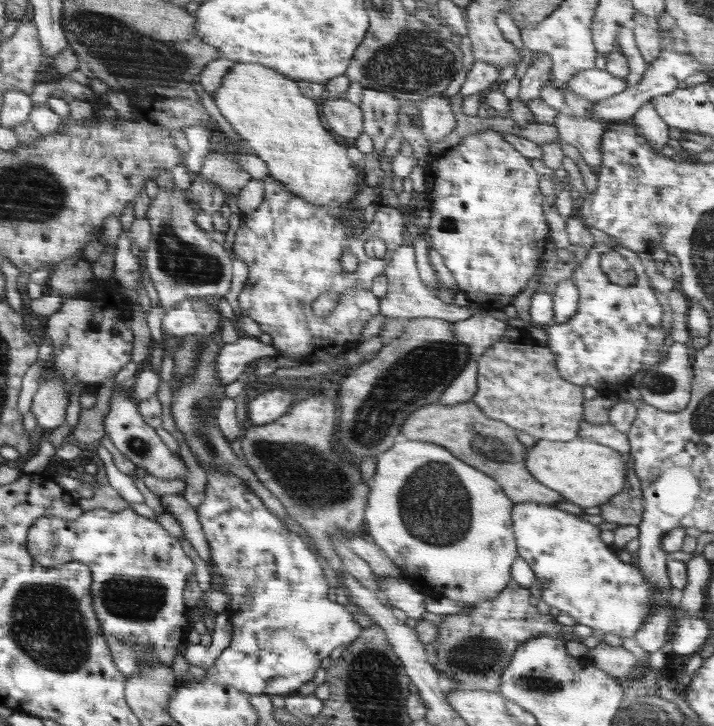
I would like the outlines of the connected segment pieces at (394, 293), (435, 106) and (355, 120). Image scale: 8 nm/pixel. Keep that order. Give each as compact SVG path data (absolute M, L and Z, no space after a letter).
M407 240L403 246L394 250L390 262L386 265L383 276L387 278L387 294L380 298L380 307L378 315L384 316L386 321L392 318L418 318L430 317L441 318L447 321L456 322L468 319L472 315L472 306L458 306L455 304L446 304L438 297L435 297L427 286L423 284L416 266L415 250L412 242Z
M430 96L418 104L422 119L422 135L428 144L440 142L456 127L457 120L453 114L450 98Z
M346 98L323 99L323 115L328 126L344 138L354 142L366 130L363 124L364 112Z

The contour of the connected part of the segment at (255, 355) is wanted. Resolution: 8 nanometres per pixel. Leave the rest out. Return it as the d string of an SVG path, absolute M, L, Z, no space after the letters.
M242 335L234 344L226 344L219 348L216 356L214 372L222 386L238 380L246 365L262 357L276 357L279 350L267 338Z

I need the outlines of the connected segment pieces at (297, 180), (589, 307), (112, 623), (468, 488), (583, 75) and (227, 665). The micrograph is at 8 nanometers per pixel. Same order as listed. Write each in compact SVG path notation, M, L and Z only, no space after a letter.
M237 62L236 66L222 78L222 84L212 98L220 114L245 140L248 151L266 162L270 176L284 183L288 192L302 197L309 204L327 209L327 212L341 224L358 225L364 220L364 210L354 206L352 200L360 190L362 174L354 170L346 148L340 148L338 142L334 142L332 134L326 132L326 128L322 128L316 102L312 97L304 96L303 92L298 90L298 85L291 77L258 62Z
M596 243L588 252L588 257L582 260L571 277L571 282L579 291L578 312L566 322L566 324L544 325L548 335L548 347L555 354L558 362L559 372L572 384L593 386L598 395L618 395L620 387L628 387L630 376L634 376L642 368L652 369L664 362L666 357L662 356L662 340L666 336L660 318L662 318L662 306L654 296L654 290L650 288L650 278L644 274L644 266L640 264L637 254L624 247L615 249L624 256L631 264L635 273L636 281L634 288L620 288L608 280L606 274L601 270L600 260L604 254L611 250L605 243Z
M97 508L83 512L78 519L74 520L63 517L44 517L43 519L39 519L38 522L31 527L30 534L28 535L28 548L30 549L33 559L46 567L58 567L59 565L71 563L72 561L78 561L88 565L94 580L91 584L91 592L94 598L94 608L98 622L100 622L100 628L106 639L114 664L119 666L120 672L123 673L126 678L130 678L130 676L134 676L140 672L140 664L144 662L144 659L142 659L144 656L146 656L146 658L154 658L156 662L160 662L160 664L164 664L164 666L171 666L172 662L174 662L174 656L176 656L176 652L178 652L178 646L186 643L186 637L192 629L188 619L190 609L186 608L184 604L183 591L187 588L189 578L195 575L195 568L194 563L184 551L178 538L173 537L163 525L160 525L157 521L151 520L150 518L139 515L134 509L112 511L111 509Z
M399 435L395 439L394 446L377 458L377 466L374 476L371 478L372 493L367 504L368 535L374 539L378 547L382 548L388 558L402 569L402 578L421 589L427 594L444 596L468 605L478 605L484 601L500 595L500 591L508 588L512 580L512 563L519 556L518 539L514 531L515 502L503 492L496 479L483 473L473 465L456 458L444 445L434 445L431 442L408 440Z
M590 68L584 72L578 72L574 78L566 82L566 86L560 89L568 89L576 93L578 97L586 97L594 102L604 100L627 88L627 82L610 74L605 68Z
M212 469L208 471L207 481L204 492L204 501L198 505L197 513L199 516L199 521L210 546L210 556L212 556L212 563L207 566L207 570L212 574L222 575L222 592L230 598L230 609L226 610L229 613L230 622L233 626L233 631L231 634L231 641L228 647L222 650L220 656L216 658L214 664L211 667L205 669L205 678L208 680L215 681L220 685L227 685L228 687L239 690L239 692L247 693L248 695L272 695L272 694L288 694L290 690L298 690L302 684L310 682L316 670L320 668L320 662L338 646L349 645L350 642L354 642L363 634L363 627L360 624L352 620L352 614L348 610L344 610L342 606L338 606L337 602L330 602L326 598L326 578L324 578L324 572L316 560L316 556L306 548L306 542L300 540L300 535L292 534L291 529L288 528L286 523L282 524L280 518L275 515L263 503L263 499L258 497L248 486L244 479L240 479L239 476L232 475L232 473L222 473L222 471Z

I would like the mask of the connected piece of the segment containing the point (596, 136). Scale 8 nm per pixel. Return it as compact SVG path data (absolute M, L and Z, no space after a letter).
M563 111L556 116L553 124L558 129L558 136L564 142L572 144L590 166L590 170L598 172L602 166L602 134L605 130L599 119L578 118Z

